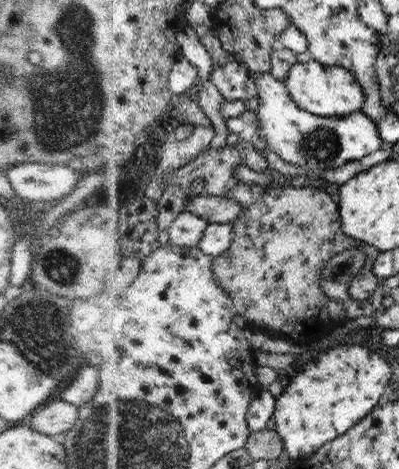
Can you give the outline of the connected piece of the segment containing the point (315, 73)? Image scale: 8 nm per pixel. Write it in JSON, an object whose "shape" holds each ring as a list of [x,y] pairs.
{"shape":[[[316,60],[294,66],[286,85],[302,109],[322,117],[348,117],[360,112],[366,100],[363,87],[356,81],[356,73],[344,66],[325,65]]]}

